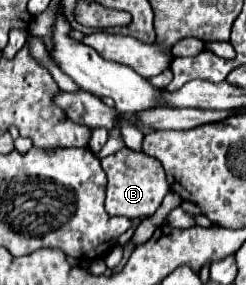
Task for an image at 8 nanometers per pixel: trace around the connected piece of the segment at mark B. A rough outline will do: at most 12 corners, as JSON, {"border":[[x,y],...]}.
{"border":[[121,148],[101,160],[105,210],[147,218],[169,192],[159,160]]}

